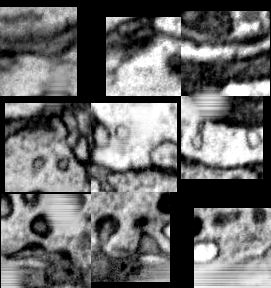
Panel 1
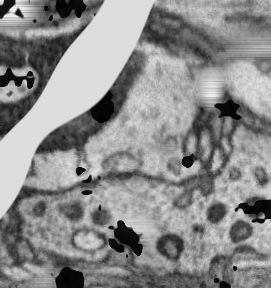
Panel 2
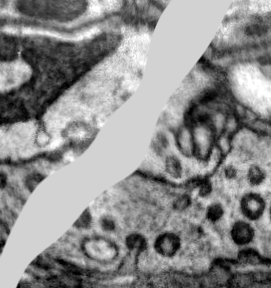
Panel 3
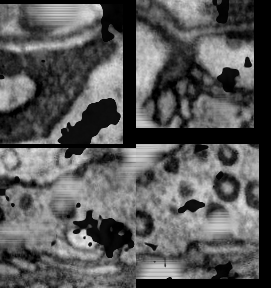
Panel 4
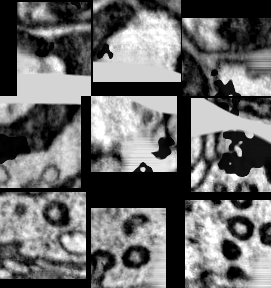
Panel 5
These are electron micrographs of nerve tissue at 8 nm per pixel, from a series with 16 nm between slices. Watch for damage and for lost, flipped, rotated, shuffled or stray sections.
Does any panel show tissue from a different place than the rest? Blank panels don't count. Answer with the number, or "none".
none

